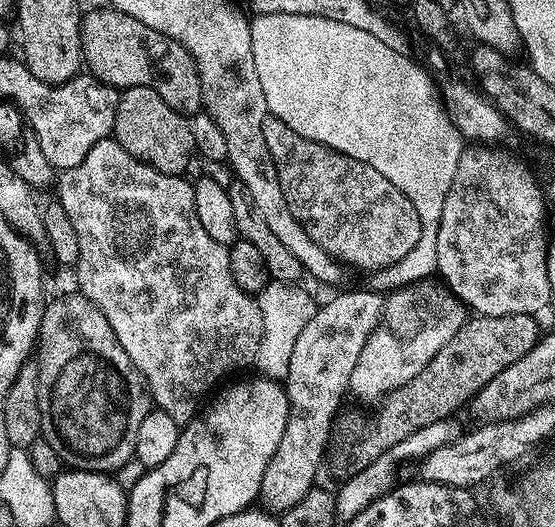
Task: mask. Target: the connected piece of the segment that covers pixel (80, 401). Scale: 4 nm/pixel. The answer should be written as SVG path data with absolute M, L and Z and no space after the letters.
M72 293L46 304L37 340L37 404L40 405L41 437L57 449L57 457L77 471L115 473L135 454L137 428L152 410L153 400L141 372L121 349L105 313L85 296Z

